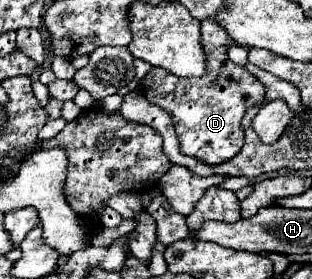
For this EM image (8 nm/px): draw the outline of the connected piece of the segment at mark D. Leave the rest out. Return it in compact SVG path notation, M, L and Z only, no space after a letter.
M206 19L202 21L202 45L208 53L208 67L200 79L180 79L164 69L152 67L140 81L140 93L150 103L170 113L182 153L196 157L208 165L218 165L238 155L244 143L240 119L250 105L262 103L266 93L264 85L252 73L248 73L248 69L228 59L226 41L230 41L228 33L220 29L216 21Z

